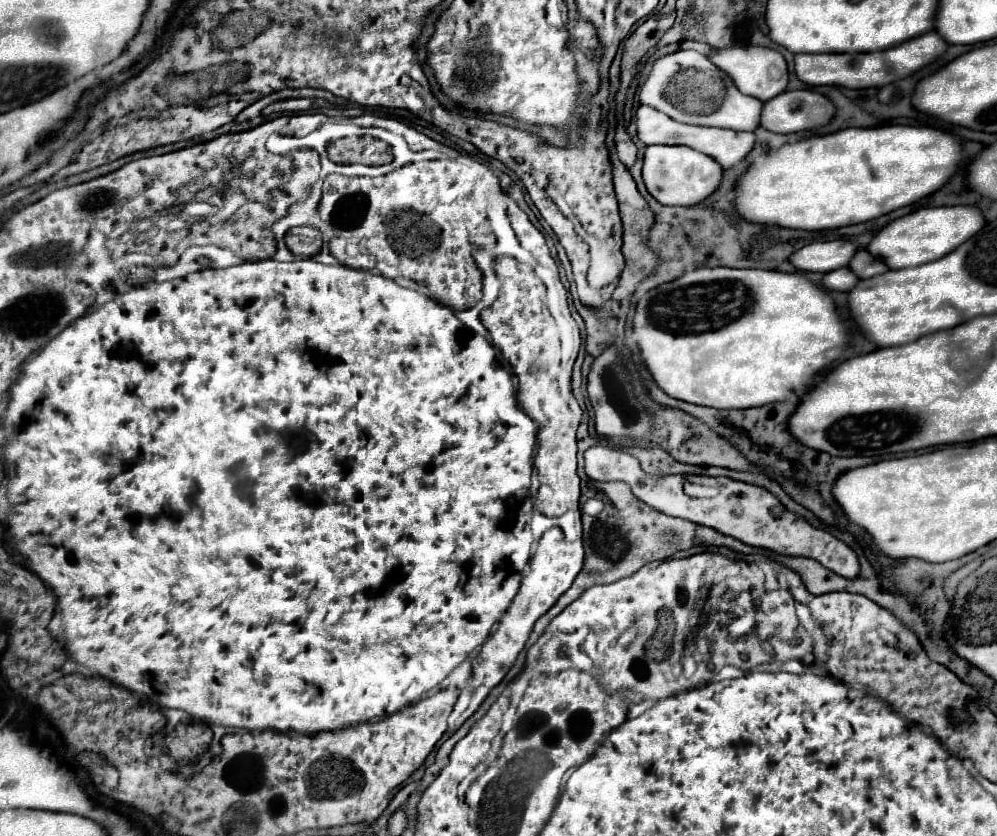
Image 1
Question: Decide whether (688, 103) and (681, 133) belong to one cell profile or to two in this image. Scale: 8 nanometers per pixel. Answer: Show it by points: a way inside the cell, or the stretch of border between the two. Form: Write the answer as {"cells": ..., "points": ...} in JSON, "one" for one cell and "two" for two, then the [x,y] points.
{"cells":"two","points":[[640,105],[651,106],[651,108],[655,108],[655,110],[667,114],[669,118],[683,124],[754,132]]}

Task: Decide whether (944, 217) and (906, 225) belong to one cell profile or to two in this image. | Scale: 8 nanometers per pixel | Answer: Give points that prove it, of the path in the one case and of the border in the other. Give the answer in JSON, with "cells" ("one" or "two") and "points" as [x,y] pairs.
{"cells":"one","points":[[927,228]]}

